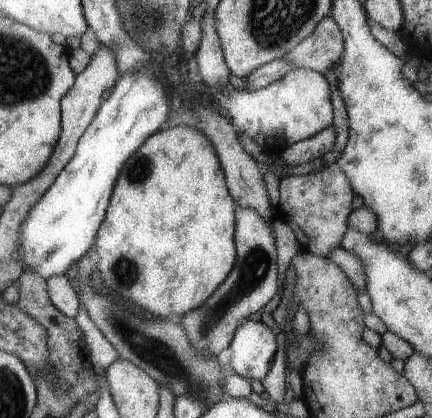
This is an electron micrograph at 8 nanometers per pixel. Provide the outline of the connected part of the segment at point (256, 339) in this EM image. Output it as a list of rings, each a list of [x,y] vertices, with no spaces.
[[[258,317],[242,321],[230,343],[230,372],[262,382],[275,359],[276,339],[277,335]]]

